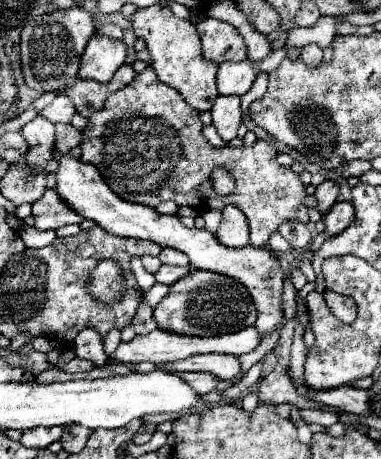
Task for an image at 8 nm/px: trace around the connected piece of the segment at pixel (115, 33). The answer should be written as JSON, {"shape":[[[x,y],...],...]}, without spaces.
{"shape":[[[102,24],[102,26],[98,26],[96,30],[94,30],[94,34],[96,36],[108,36],[108,38],[112,38],[112,40],[122,40],[123,31],[120,26],[116,26],[116,24]]]}

